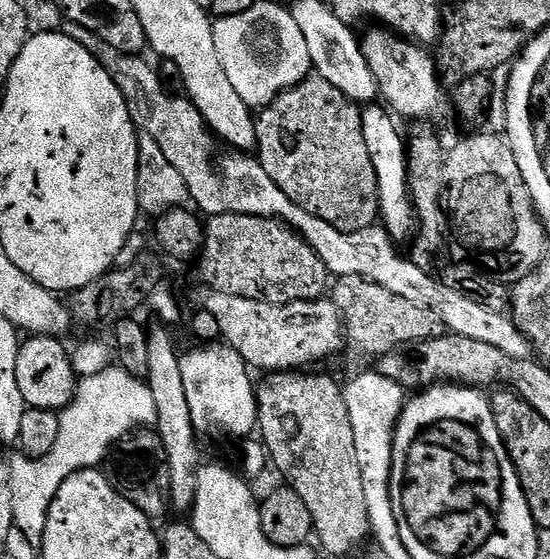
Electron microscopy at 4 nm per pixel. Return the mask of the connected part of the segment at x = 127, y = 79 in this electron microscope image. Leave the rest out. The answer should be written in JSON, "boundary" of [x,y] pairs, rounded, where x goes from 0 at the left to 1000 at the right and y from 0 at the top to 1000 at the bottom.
{"boundary":[[[120,38],[116,45],[115,59],[129,72],[136,72],[136,79],[151,79],[151,86],[158,86],[158,93],[165,93],[165,100],[173,100],[173,107],[180,107],[180,114],[187,114],[195,136],[202,136],[202,143],[209,143],[216,165],[224,165],[224,179],[231,179],[231,200],[238,200],[238,215],[249,224],[251,234],[275,243],[275,250],[282,250],[282,258],[289,258],[293,270],[304,277],[307,292],[324,304],[325,315],[333,315],[333,329],[340,329],[340,343],[349,367],[367,385],[440,383],[442,386],[502,390],[505,397],[516,397],[527,411],[540,413],[553,433],[565,436],[565,444],[580,458],[580,465],[587,465],[600,492],[613,497],[660,494],[665,504],[689,508],[689,515],[704,515],[704,522],[718,522],[718,530],[735,530],[758,547],[771,547],[773,553],[782,555],[800,571],[804,585],[816,597],[831,597],[835,603],[893,615],[895,621],[918,630],[922,637],[956,642],[964,639],[965,621],[958,601],[951,601],[951,594],[944,594],[944,587],[924,560],[896,558],[891,551],[882,551],[869,538],[856,537],[838,522],[813,515],[813,508],[804,504],[800,496],[785,497],[785,488],[780,483],[762,479],[751,469],[749,460],[736,456],[735,462],[722,449],[724,435],[691,403],[680,401],[653,415],[629,415],[595,401],[595,394],[580,394],[580,386],[565,386],[565,379],[544,372],[544,365],[536,365],[529,358],[529,351],[522,351],[522,343],[515,343],[515,336],[507,336],[507,329],[500,329],[500,322],[493,322],[493,315],[485,315],[478,293],[469,290],[465,281],[445,272],[409,272],[416,275],[395,277],[395,268],[387,263],[391,242],[369,215],[362,193],[355,193],[355,186],[344,174],[329,168],[307,168],[300,163],[278,111],[262,111],[262,102],[225,97],[216,93],[216,86],[202,86],[202,79],[195,79],[195,72],[173,64],[173,57],[165,57],[165,50],[151,50],[151,43]]]}

